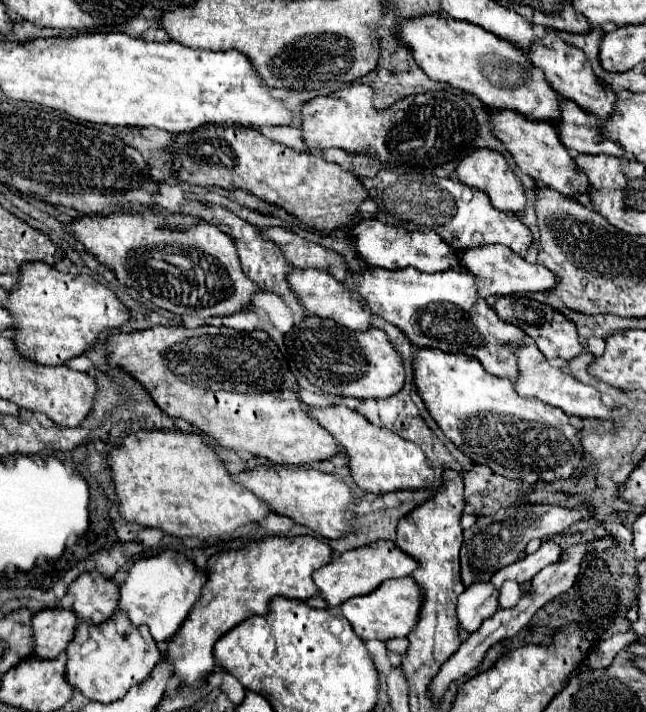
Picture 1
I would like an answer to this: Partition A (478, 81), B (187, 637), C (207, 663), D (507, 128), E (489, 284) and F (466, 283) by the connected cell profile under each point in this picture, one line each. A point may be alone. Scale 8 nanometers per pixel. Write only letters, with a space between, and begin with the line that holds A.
A
B C
D
E
F

